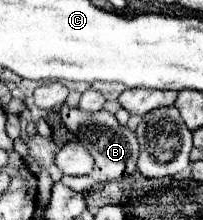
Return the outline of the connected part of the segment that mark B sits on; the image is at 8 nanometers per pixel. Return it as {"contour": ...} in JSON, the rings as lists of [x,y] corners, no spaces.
{"contour":[[[67,104],[61,106],[59,110],[61,122],[67,130],[71,130],[81,144],[85,144],[85,148],[91,152],[91,156],[95,158],[95,166],[93,172],[87,176],[63,176],[63,184],[67,184],[69,188],[77,190],[77,192],[85,192],[87,188],[95,186],[95,184],[103,184],[109,180],[119,180],[125,176],[131,176],[137,170],[137,158],[139,158],[139,142],[135,138],[135,132],[125,128],[123,124],[117,122],[117,118],[107,112],[107,110],[99,110],[99,112],[83,112],[81,108],[71,108]]]}

